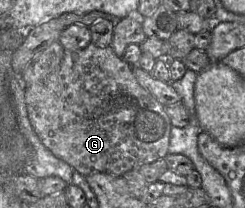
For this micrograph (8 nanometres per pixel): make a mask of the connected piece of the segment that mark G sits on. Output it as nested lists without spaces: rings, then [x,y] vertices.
[[[91,42],[88,46],[82,49],[65,50],[60,66],[55,72],[51,73],[43,83],[26,85],[25,102],[30,123],[43,145],[48,148],[53,155],[68,163],[74,170],[78,171],[83,176],[95,172],[107,173],[113,176],[122,176],[130,170],[139,170],[139,168],[145,164],[165,158],[168,154],[172,124],[166,113],[166,106],[158,102],[153,95],[138,83],[133,73],[133,66],[128,64],[123,57],[117,56],[111,46],[99,47]]]

